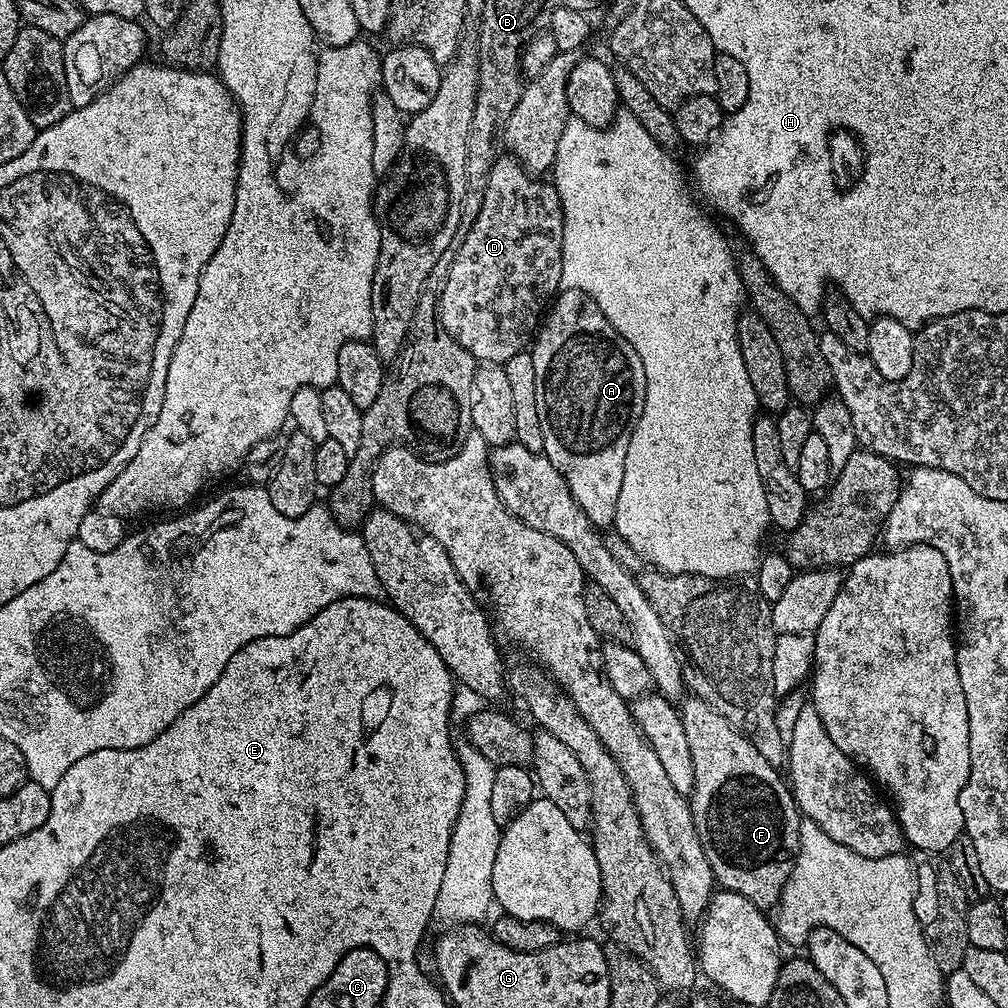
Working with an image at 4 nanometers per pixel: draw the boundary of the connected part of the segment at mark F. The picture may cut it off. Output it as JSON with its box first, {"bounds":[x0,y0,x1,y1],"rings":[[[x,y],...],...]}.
{"bounds":[678,694,798,909],"rings":[[[695,694],[689,695],[679,705],[678,711],[684,719],[686,742],[690,742],[690,754],[694,758],[694,790],[690,797],[692,817],[706,862],[710,862],[712,879],[721,889],[737,892],[760,909],[775,909],[780,903],[780,893],[788,875],[792,873],[790,854],[798,848],[798,809],[789,785],[782,776],[780,781],[776,773],[779,771],[774,765],[766,762],[756,747],[705,700]]]}

